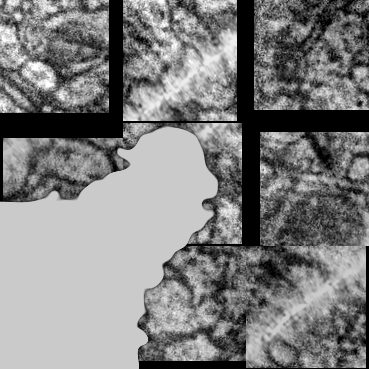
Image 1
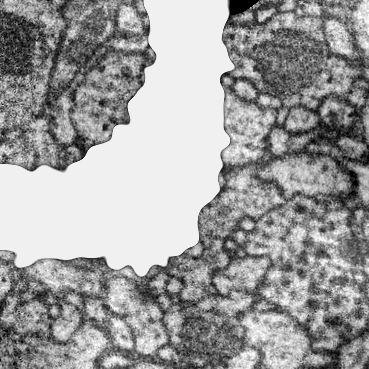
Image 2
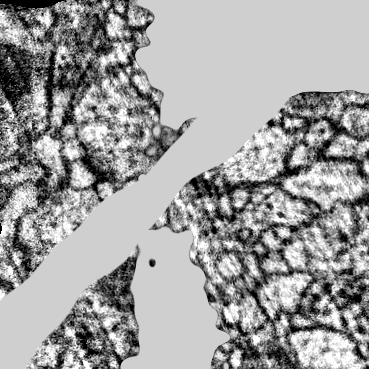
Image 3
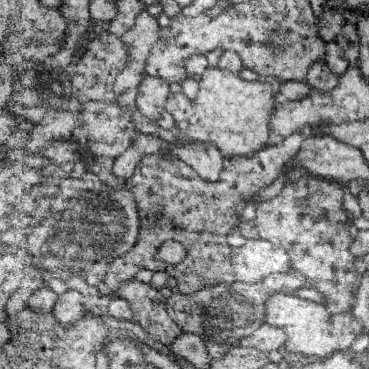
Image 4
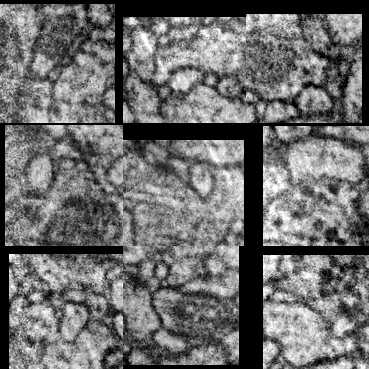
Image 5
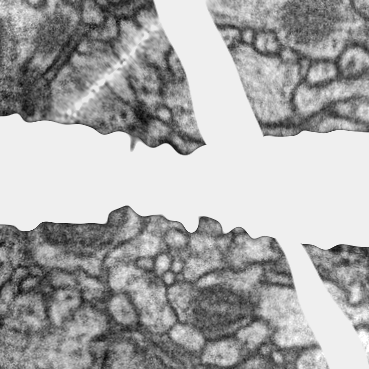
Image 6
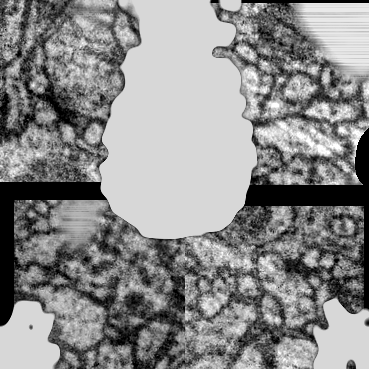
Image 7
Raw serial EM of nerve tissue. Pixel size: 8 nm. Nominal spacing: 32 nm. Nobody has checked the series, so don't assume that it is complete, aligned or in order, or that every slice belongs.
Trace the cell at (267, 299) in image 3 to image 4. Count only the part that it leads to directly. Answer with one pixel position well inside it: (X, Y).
(253, 263)

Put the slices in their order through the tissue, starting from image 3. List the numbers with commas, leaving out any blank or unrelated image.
3, 7, 2, 5, 6, 1, 4

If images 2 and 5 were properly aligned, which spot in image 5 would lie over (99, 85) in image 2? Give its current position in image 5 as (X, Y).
(75, 80)

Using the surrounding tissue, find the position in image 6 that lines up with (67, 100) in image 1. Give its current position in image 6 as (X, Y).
(217, 362)

